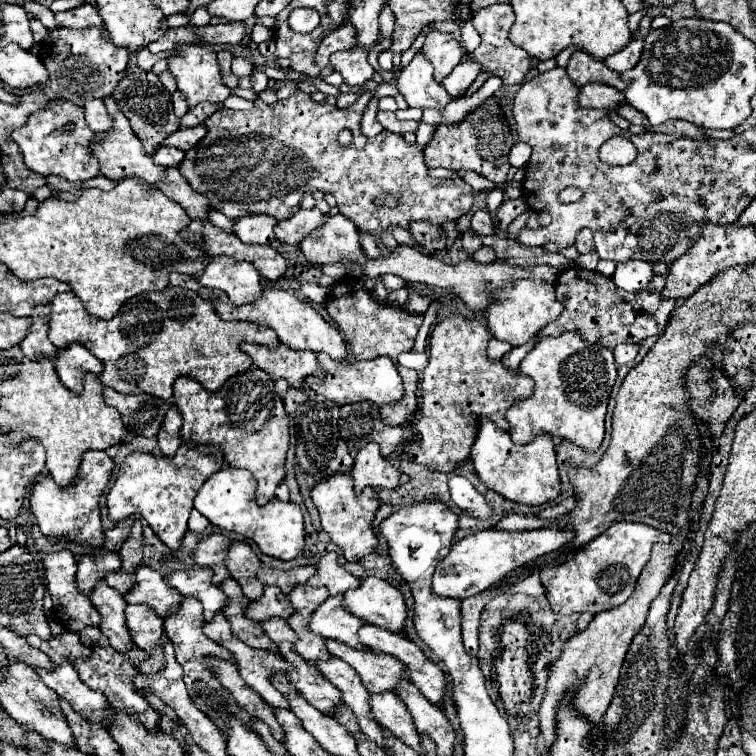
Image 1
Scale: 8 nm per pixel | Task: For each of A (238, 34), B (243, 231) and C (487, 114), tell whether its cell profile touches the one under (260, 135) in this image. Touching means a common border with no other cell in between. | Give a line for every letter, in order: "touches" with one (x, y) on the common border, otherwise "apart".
A: apart
B: touches (257, 214)
C: touches (423, 159)

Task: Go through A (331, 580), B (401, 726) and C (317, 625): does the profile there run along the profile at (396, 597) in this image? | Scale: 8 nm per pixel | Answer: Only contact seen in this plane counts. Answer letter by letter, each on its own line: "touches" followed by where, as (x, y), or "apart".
A: touches (353, 588)
B: apart
C: touches (349, 611)

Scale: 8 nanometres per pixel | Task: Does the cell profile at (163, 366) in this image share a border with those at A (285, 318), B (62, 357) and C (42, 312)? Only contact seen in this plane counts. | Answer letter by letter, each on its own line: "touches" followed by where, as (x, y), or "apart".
A: touches (245, 320)
B: touches (86, 349)
C: touches (47, 328)

